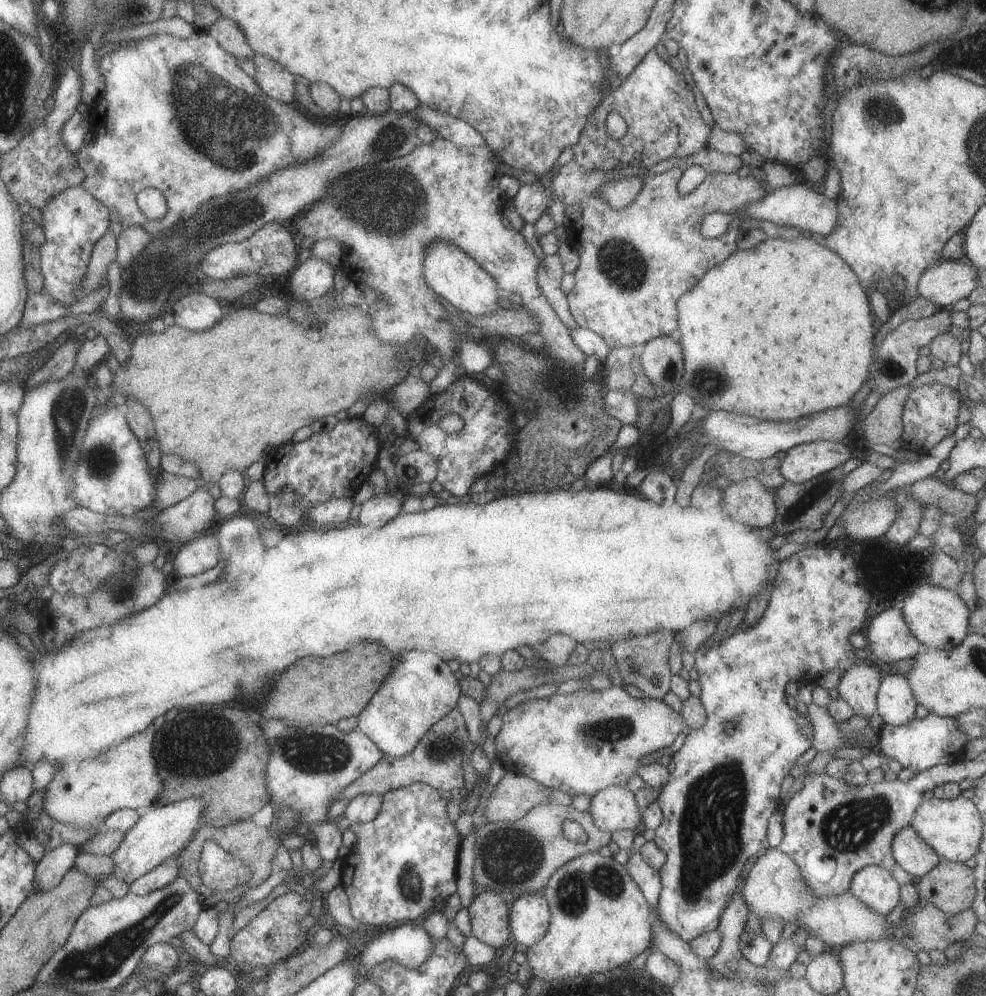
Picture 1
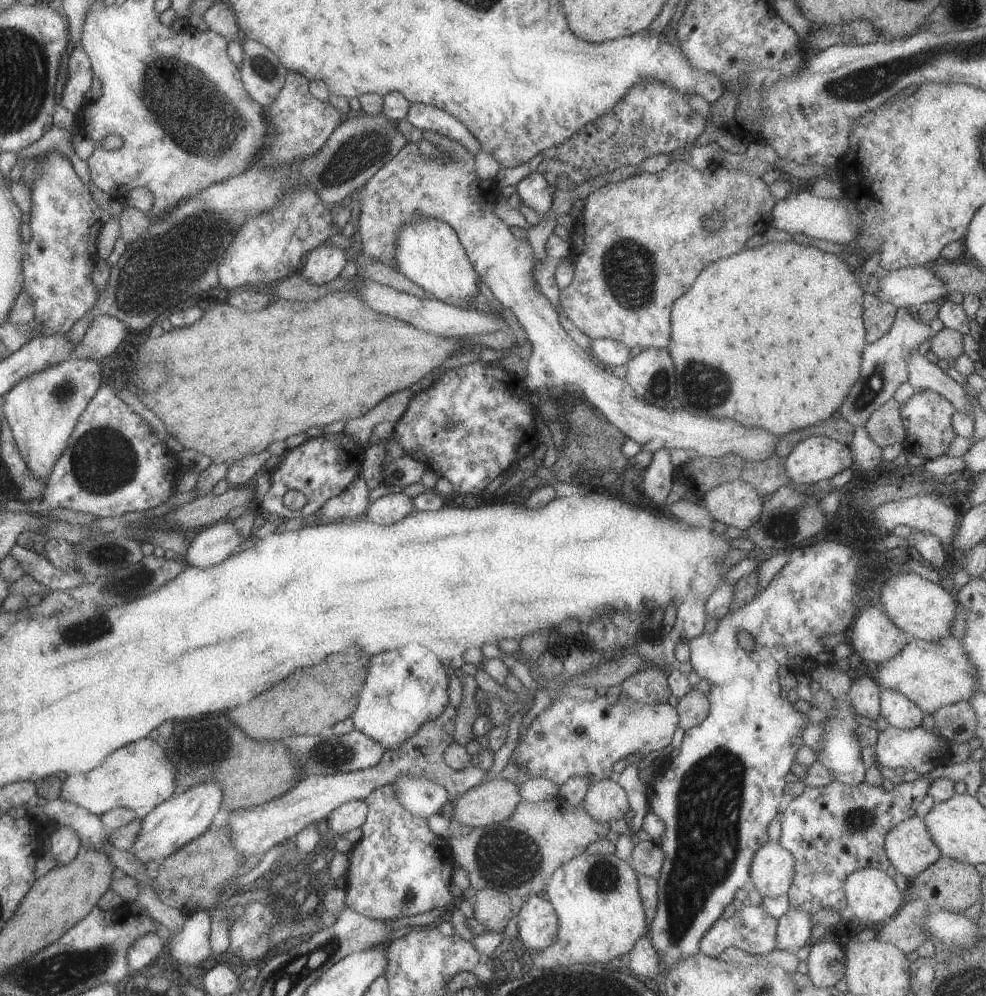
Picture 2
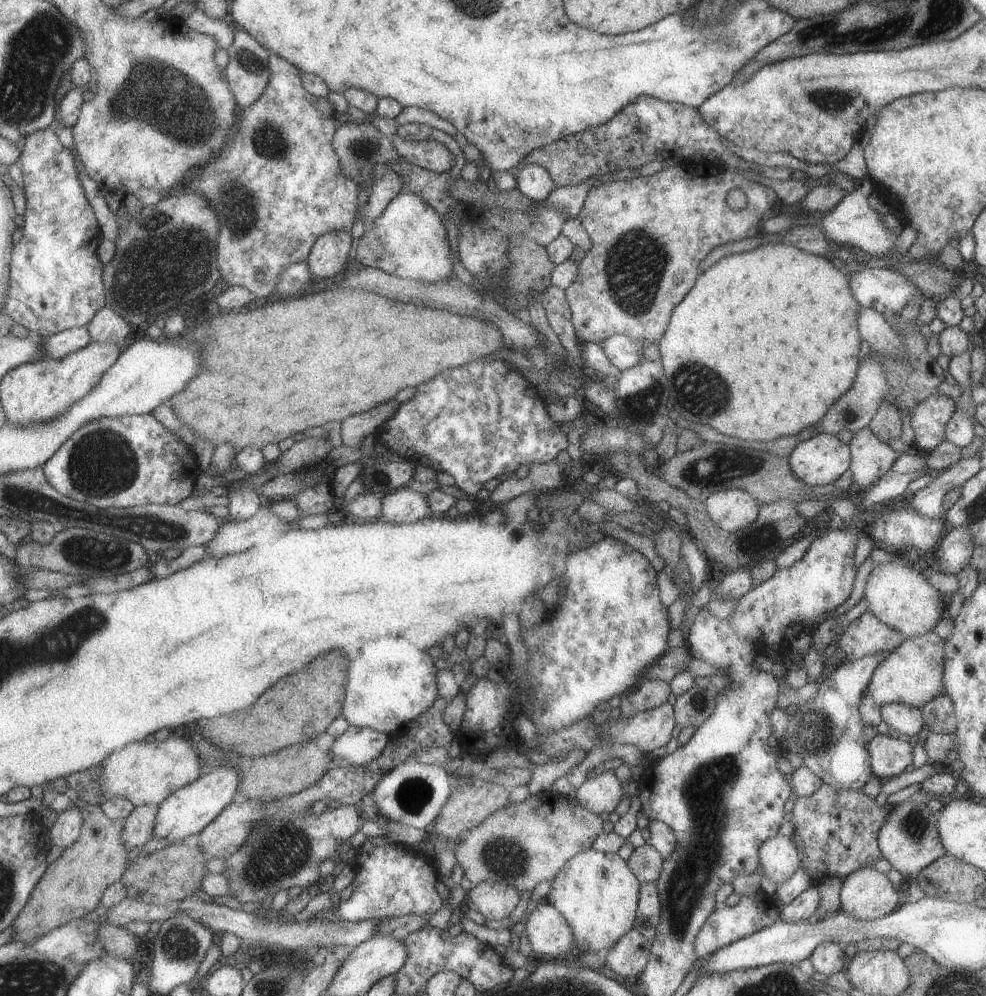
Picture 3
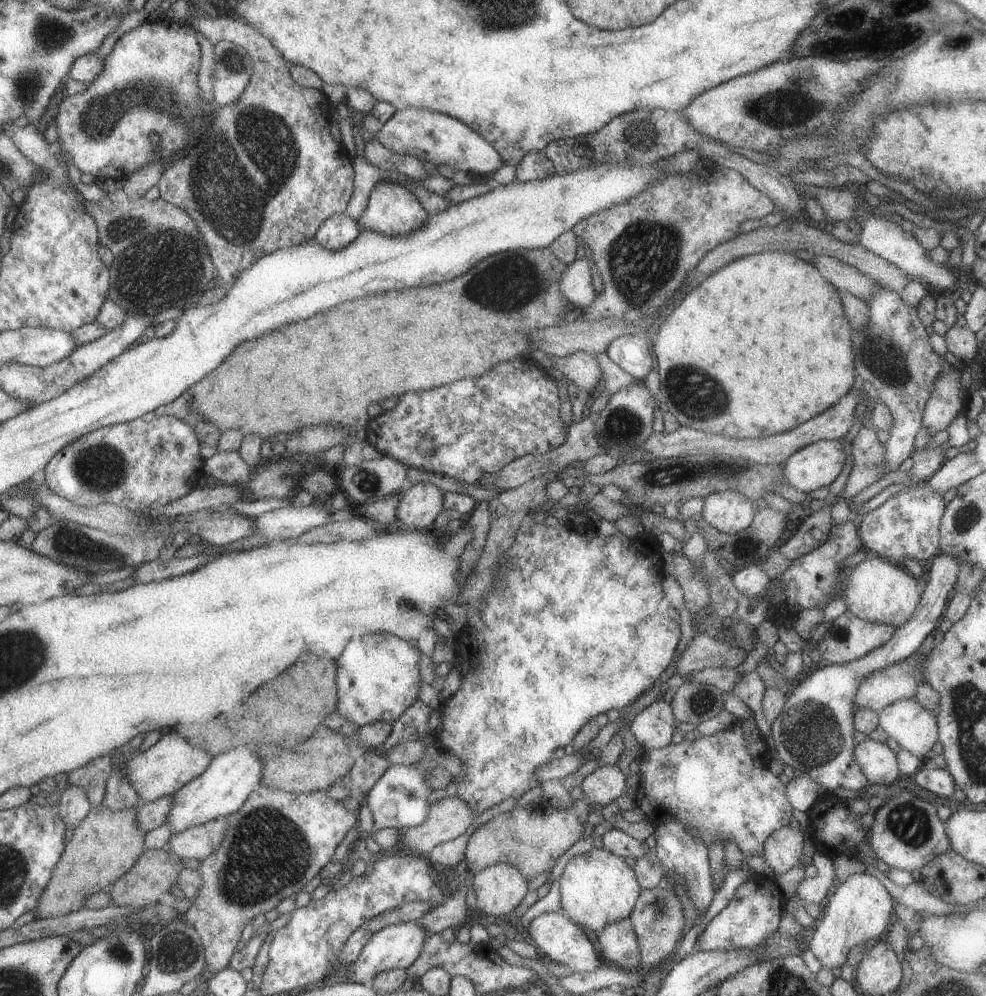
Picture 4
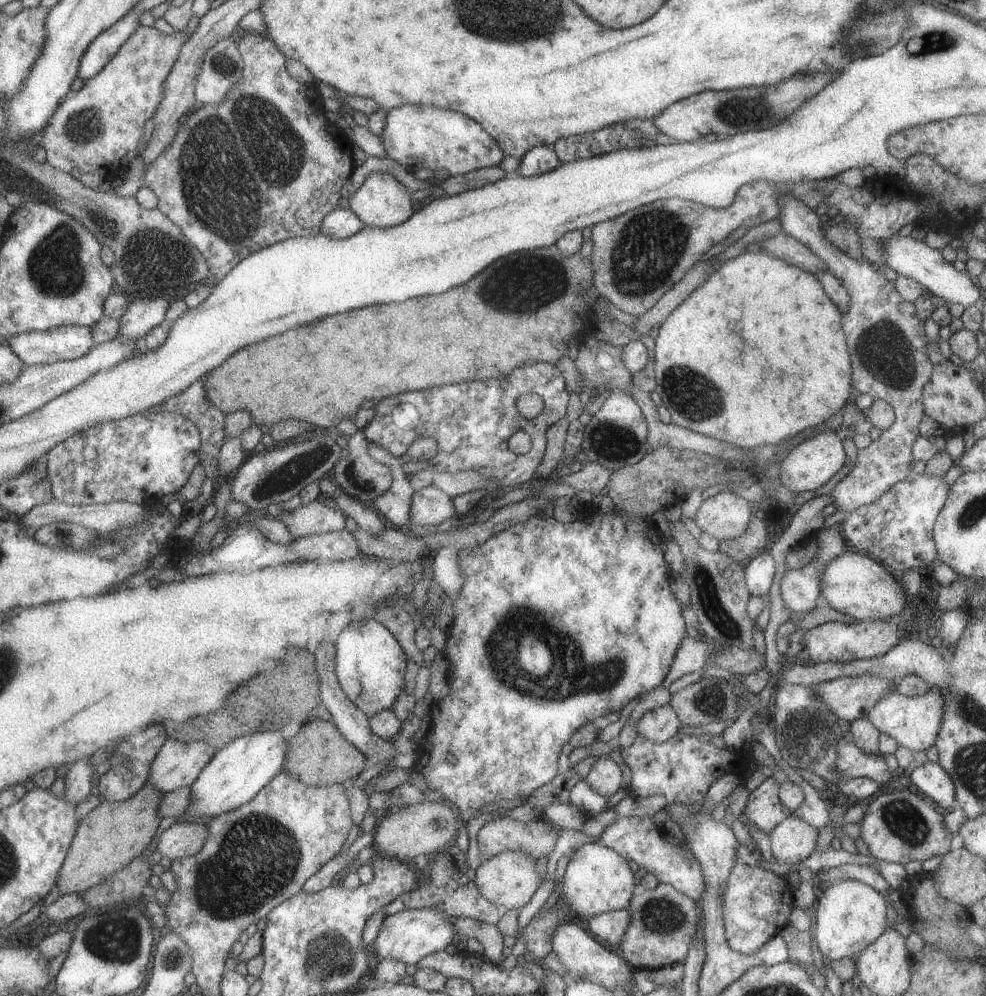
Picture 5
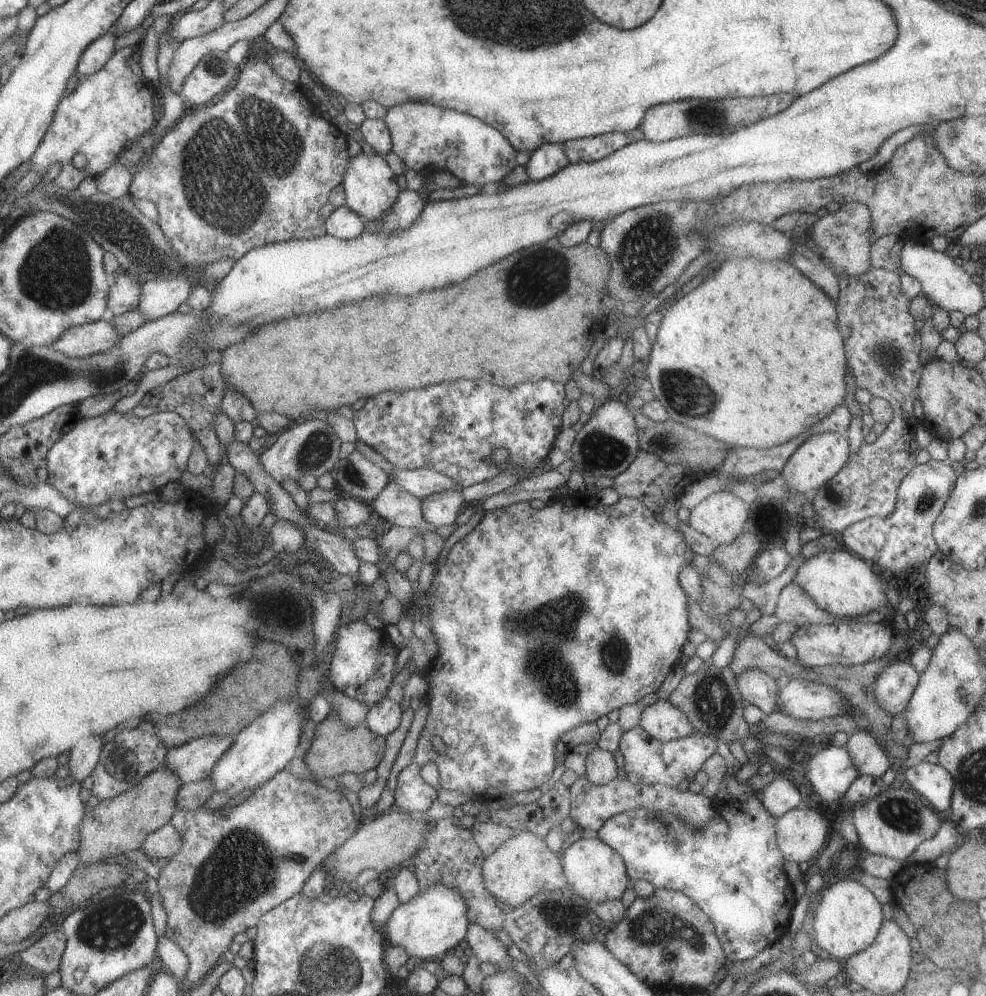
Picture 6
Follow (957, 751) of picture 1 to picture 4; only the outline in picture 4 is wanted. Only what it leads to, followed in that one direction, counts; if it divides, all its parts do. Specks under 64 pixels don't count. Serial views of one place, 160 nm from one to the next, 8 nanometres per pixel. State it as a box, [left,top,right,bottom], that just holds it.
[853,738,901,785]

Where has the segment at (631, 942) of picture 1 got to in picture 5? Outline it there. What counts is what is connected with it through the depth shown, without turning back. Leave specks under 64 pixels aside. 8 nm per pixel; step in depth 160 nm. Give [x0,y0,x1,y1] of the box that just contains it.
[560,842,635,918]

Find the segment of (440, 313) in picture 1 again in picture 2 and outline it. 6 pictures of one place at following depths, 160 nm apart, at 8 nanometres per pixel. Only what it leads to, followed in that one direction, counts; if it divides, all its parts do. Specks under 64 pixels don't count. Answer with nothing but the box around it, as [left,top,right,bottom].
[348,134,777,461]

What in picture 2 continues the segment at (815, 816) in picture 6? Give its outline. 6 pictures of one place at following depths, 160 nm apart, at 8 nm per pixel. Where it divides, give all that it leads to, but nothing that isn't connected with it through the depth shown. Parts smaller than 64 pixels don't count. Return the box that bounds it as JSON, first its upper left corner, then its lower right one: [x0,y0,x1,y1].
[749,841,794,898]

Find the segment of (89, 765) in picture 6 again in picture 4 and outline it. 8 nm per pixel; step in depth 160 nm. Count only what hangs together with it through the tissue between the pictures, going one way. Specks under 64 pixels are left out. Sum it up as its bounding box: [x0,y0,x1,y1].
[56,785,90,826]

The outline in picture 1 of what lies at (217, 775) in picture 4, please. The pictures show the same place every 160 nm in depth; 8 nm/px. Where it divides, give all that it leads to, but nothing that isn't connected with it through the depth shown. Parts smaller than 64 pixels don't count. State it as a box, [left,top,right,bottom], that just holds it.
[109,797,202,886]

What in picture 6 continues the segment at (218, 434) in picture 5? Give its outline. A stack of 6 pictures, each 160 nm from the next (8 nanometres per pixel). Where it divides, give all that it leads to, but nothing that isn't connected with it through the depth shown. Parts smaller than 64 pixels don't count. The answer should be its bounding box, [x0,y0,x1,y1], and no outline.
[130,363,224,475]

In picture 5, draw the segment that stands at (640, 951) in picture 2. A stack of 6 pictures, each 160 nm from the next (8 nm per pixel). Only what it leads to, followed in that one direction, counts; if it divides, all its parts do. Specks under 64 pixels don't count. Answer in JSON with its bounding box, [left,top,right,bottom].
[587,909,630,946]

